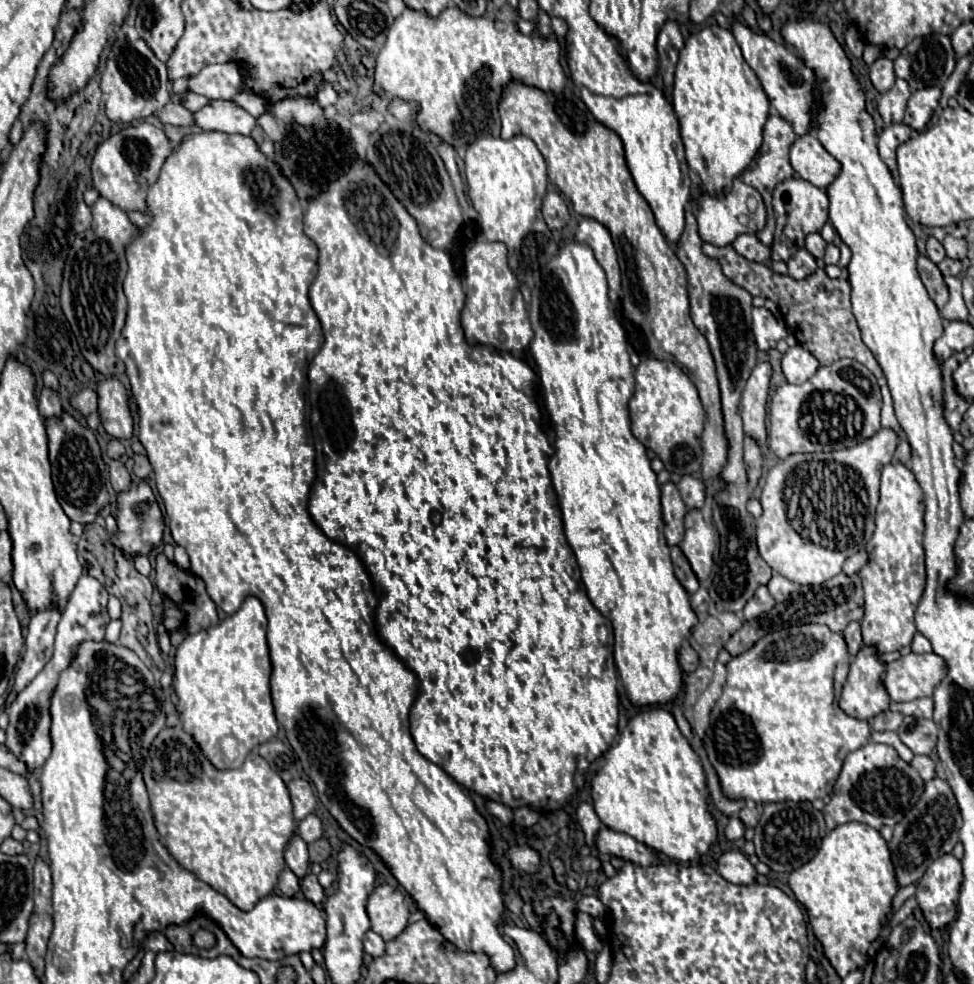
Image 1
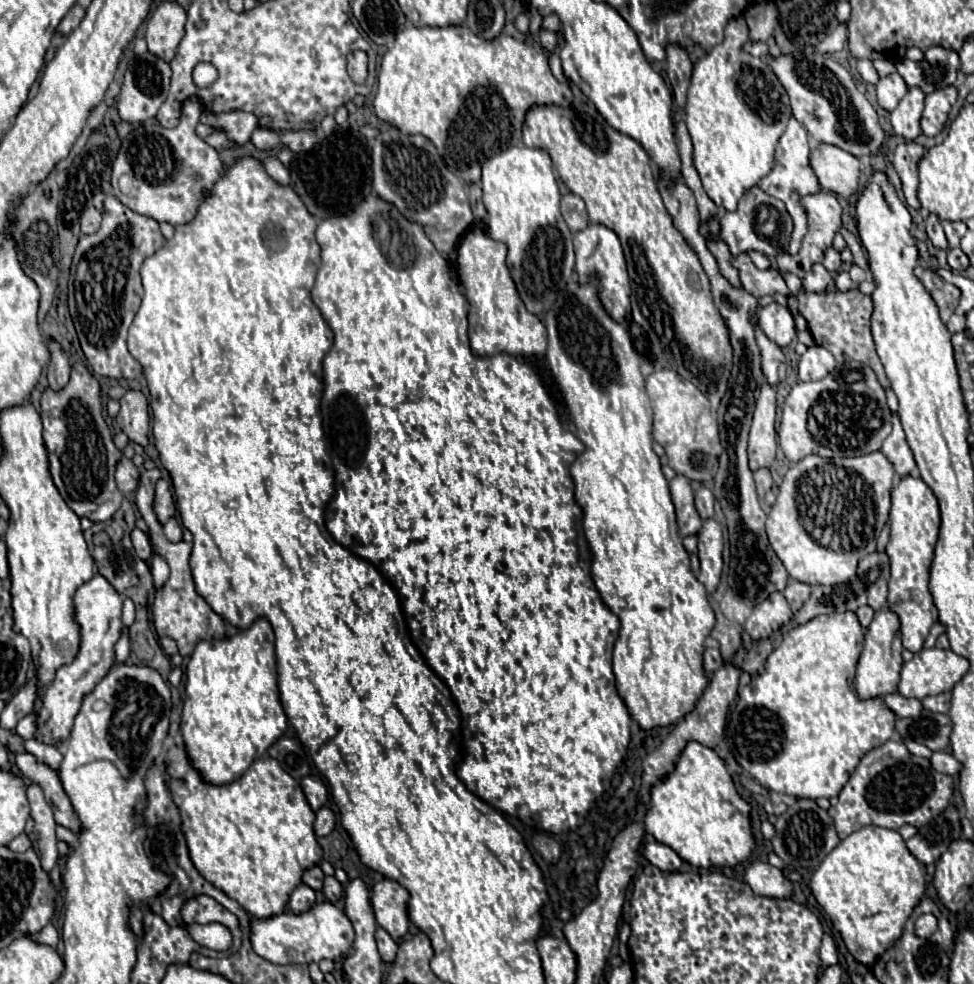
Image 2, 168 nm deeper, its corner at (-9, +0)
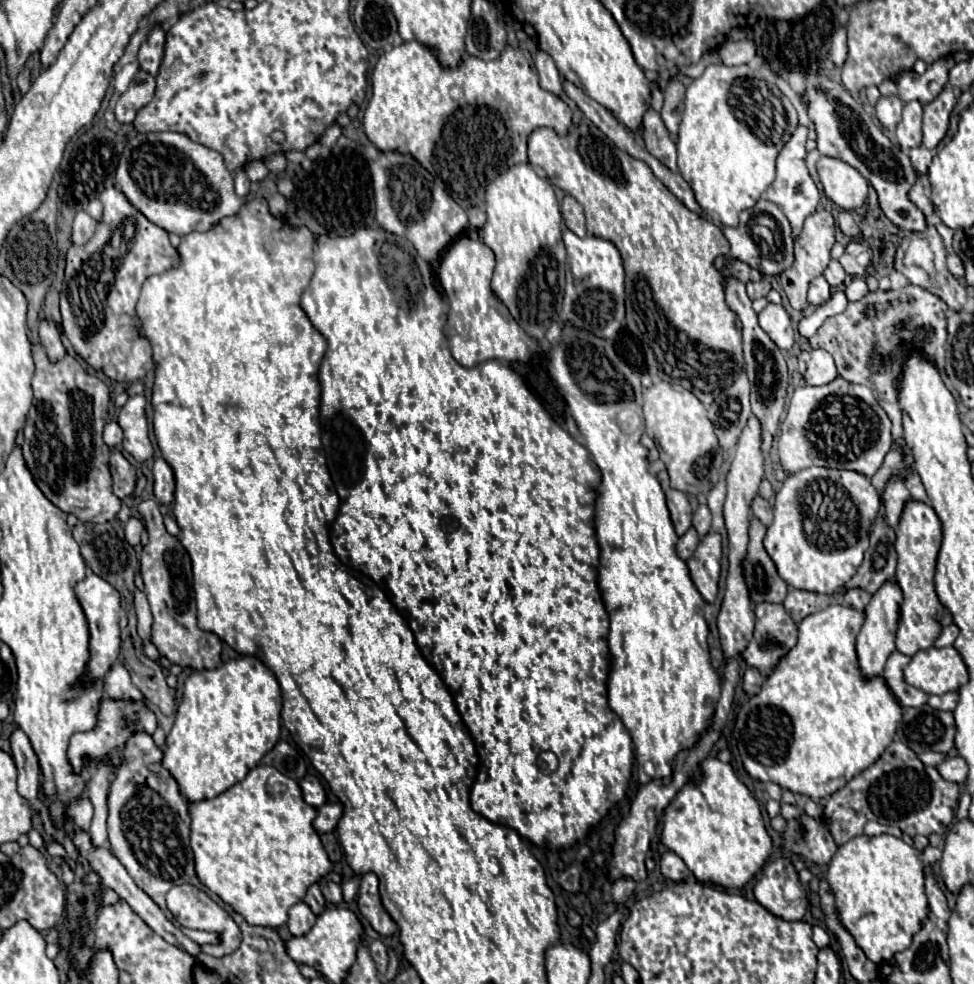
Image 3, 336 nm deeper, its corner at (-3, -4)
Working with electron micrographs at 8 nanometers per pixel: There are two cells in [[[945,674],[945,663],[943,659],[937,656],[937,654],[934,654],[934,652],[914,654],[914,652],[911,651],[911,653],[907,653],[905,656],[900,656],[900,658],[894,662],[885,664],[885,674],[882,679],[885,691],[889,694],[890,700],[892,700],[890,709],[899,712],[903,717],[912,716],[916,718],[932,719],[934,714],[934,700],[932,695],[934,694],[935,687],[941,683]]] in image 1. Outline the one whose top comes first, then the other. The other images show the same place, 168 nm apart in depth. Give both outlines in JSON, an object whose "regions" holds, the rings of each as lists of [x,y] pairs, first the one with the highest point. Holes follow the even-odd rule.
{"regions":[[[[911,651],[885,664],[882,679],[890,700],[900,703],[932,697],[945,674],[945,663],[937,654]]],[[[926,697],[911,700],[910,702],[897,703],[892,701],[890,703],[890,709],[899,712],[903,717],[912,716],[916,718],[932,719],[934,714],[934,700],[932,697]]]]}

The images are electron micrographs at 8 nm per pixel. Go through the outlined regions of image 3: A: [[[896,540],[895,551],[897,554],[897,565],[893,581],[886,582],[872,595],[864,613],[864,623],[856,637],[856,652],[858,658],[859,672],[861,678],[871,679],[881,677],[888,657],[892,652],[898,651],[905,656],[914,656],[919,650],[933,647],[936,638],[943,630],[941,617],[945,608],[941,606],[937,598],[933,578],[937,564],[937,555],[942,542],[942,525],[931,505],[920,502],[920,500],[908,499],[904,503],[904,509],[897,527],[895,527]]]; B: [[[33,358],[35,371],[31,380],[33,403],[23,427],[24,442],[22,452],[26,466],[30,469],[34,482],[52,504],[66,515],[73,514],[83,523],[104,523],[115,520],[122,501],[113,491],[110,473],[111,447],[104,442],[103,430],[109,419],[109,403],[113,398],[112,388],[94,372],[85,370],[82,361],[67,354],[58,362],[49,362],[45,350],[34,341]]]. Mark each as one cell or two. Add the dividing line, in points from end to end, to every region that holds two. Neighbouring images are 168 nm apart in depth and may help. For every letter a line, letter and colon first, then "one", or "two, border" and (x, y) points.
A: two, border (893, 580), (902, 595), (894, 641), (896, 650)
B: one

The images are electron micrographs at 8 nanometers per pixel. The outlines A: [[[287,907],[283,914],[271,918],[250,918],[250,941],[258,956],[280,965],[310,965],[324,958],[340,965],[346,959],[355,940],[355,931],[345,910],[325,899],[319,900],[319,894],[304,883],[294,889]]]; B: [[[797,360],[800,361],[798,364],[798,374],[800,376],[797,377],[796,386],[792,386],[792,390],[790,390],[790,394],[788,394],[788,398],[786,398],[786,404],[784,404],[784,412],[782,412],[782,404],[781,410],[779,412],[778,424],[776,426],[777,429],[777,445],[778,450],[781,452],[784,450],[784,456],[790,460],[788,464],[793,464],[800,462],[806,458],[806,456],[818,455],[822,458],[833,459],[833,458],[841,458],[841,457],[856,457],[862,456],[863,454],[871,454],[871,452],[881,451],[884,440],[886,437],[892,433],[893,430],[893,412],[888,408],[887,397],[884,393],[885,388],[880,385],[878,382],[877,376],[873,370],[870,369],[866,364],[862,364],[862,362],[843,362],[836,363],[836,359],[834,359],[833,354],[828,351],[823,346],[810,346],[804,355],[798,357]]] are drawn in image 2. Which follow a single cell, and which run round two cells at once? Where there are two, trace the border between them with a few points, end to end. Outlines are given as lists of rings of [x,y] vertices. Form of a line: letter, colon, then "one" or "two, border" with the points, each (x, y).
A: two, border (318, 899), (313, 906), (301, 913), (294, 913), (288, 910)
B: two, border (837, 363), (820, 379), (797, 380)

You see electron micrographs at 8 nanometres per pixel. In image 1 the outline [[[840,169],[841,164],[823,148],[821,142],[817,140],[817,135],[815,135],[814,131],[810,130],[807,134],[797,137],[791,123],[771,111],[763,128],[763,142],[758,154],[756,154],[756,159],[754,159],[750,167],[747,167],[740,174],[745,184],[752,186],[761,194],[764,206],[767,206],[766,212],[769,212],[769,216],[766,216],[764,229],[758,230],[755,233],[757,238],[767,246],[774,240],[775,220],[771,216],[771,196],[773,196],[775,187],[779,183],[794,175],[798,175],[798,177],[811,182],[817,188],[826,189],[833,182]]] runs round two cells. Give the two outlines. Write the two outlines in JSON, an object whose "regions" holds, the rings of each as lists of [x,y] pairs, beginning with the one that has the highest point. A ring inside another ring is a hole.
{"regions":[[[[771,111],[767,118],[767,123],[765,123],[763,128],[763,142],[758,154],[756,154],[756,159],[754,159],[750,167],[747,167],[746,170],[740,174],[745,184],[752,186],[752,188],[755,188],[755,190],[761,194],[764,206],[767,206],[766,212],[769,212],[769,216],[766,216],[766,225],[764,229],[758,230],[757,233],[755,233],[757,238],[767,246],[773,242],[775,231],[775,220],[773,220],[773,216],[771,216],[771,196],[773,196],[775,187],[778,186],[779,183],[796,175],[790,164],[789,154],[789,149],[793,145],[793,142],[795,142],[795,139],[797,139],[797,136],[791,123]]],[[[812,130],[795,139],[789,154],[796,175],[817,188],[826,189],[841,169],[841,164],[823,148]]]]}

